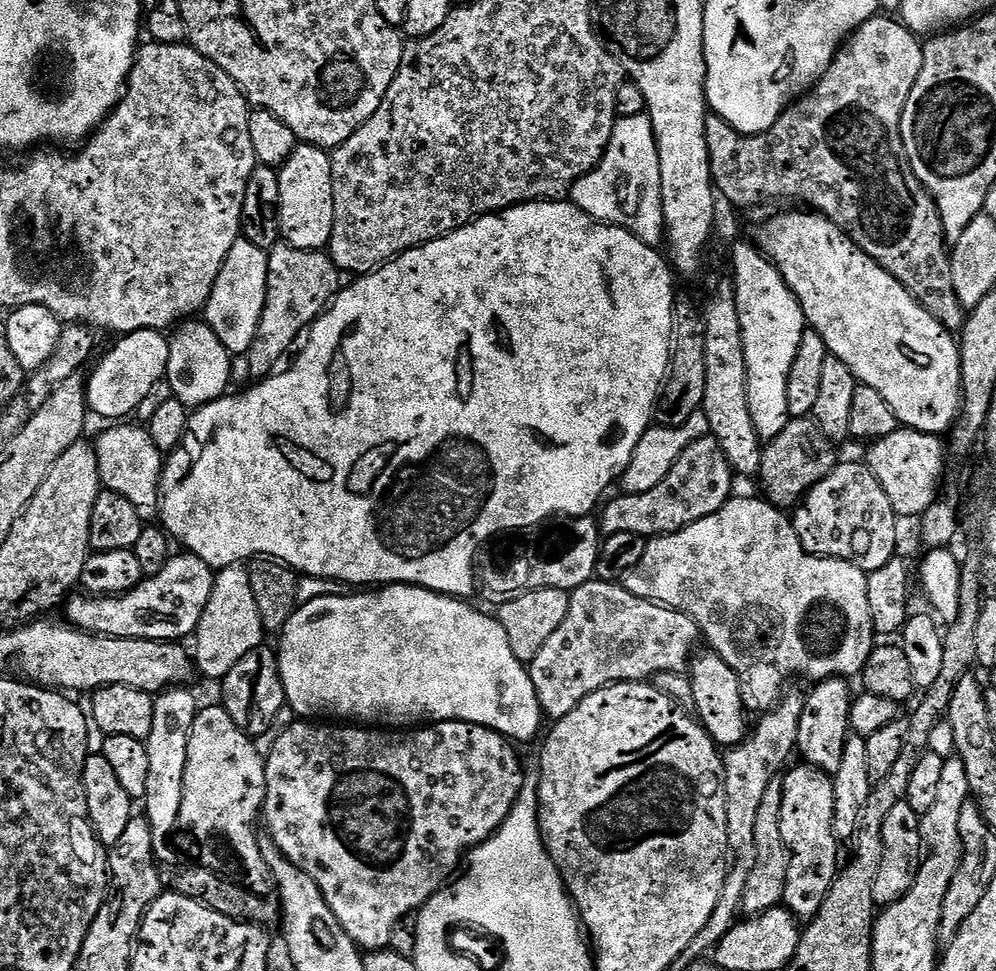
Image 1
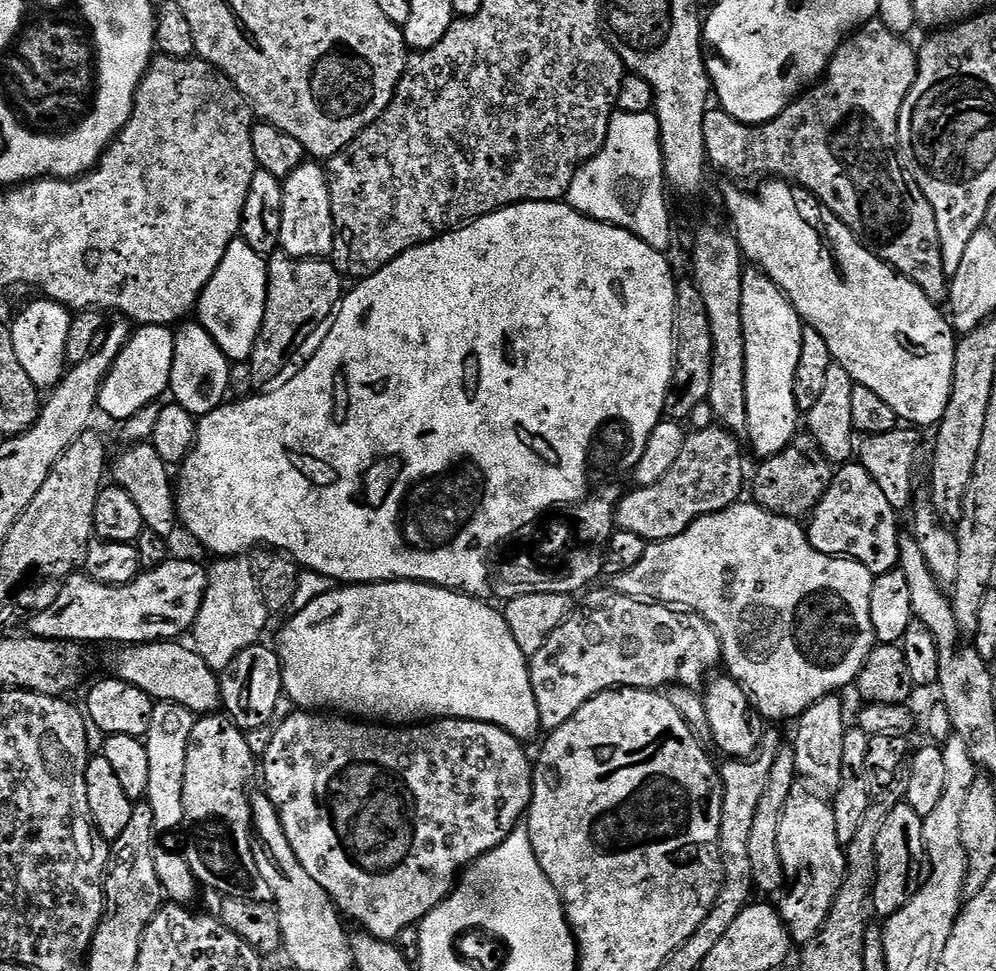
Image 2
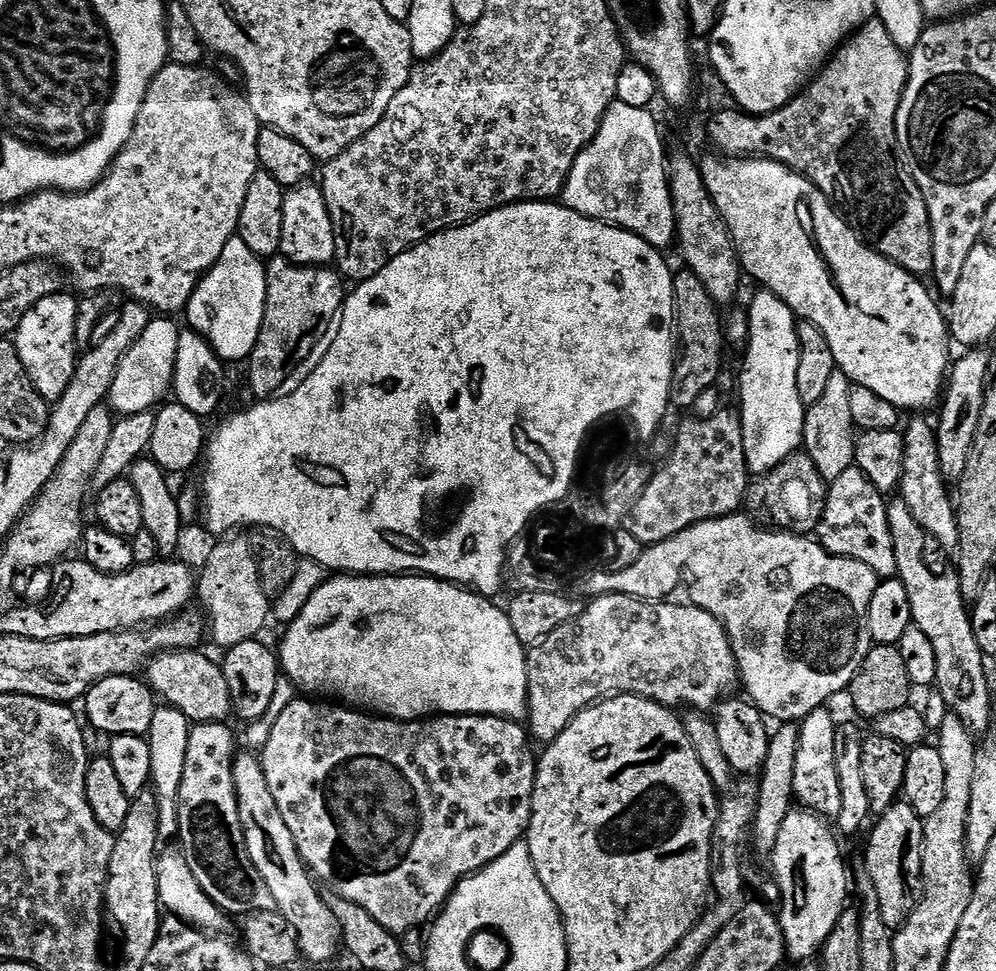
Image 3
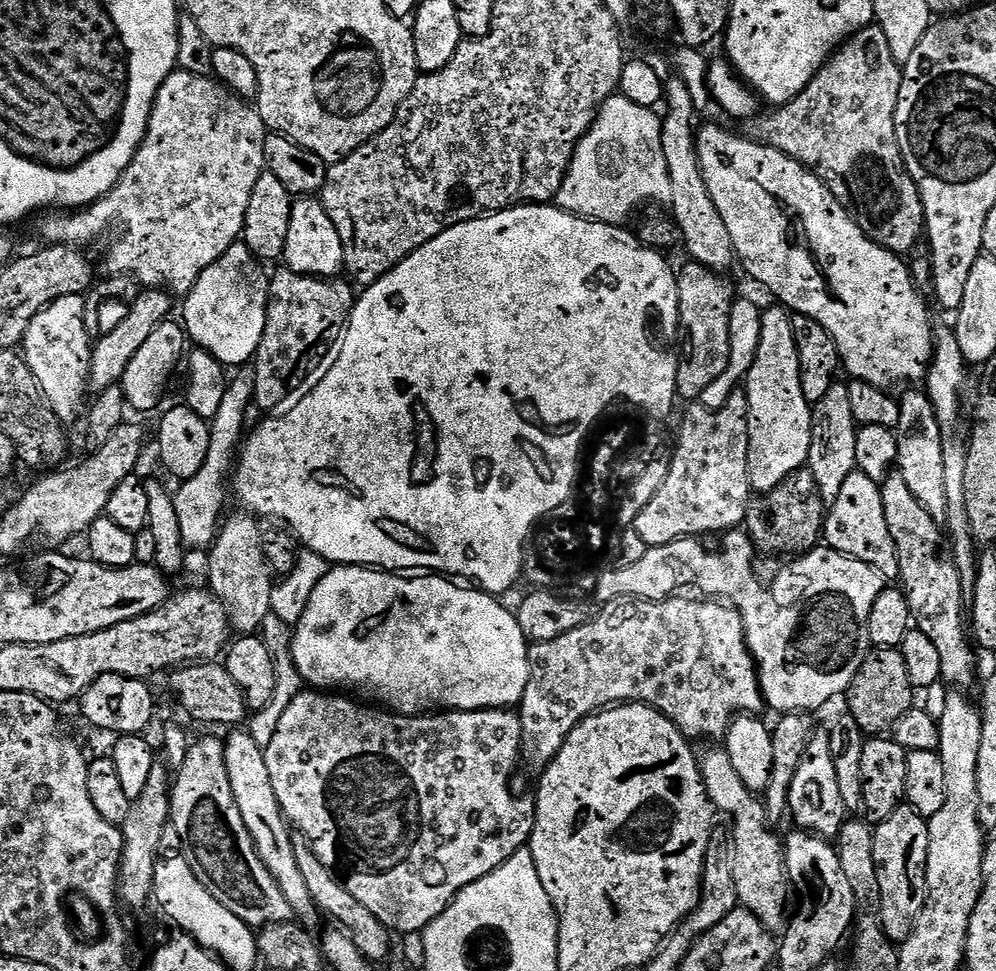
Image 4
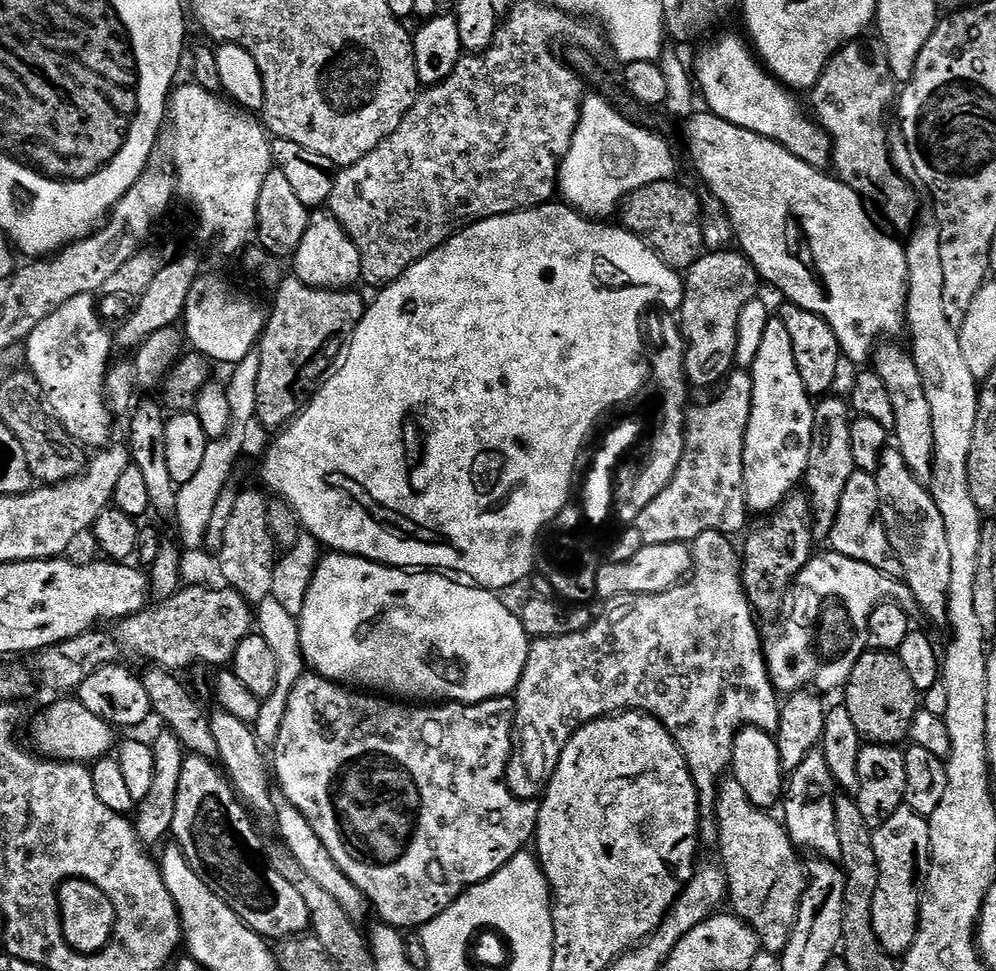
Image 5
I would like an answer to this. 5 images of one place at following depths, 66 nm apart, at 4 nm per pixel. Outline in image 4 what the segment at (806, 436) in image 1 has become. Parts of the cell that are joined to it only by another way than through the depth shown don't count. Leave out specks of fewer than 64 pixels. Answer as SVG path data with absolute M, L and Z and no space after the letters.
M807 470L791 472L774 490L753 495L748 501L743 527L757 553L768 556L795 558L812 551L821 543L824 534L826 505L814 482L814 474Z

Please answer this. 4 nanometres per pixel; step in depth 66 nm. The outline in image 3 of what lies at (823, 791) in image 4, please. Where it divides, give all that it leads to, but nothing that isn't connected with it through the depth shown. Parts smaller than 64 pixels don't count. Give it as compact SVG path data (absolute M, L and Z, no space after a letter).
M827 707L814 710L799 721L800 745L798 762L794 762L794 797L801 805L815 810L825 818L835 818L842 810L842 786L838 786L836 765L836 729L838 720L828 713Z

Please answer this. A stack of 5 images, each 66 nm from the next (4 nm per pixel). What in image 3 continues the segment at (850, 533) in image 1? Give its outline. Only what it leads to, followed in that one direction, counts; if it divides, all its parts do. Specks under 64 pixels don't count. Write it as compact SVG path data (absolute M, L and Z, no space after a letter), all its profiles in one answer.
M857 467L838 474L838 478L828 484L828 501L824 503L824 513L820 519L818 542L830 554L845 556L862 562L874 570L877 577L896 576L894 562L894 538L890 538L888 521L888 500L879 492Z

